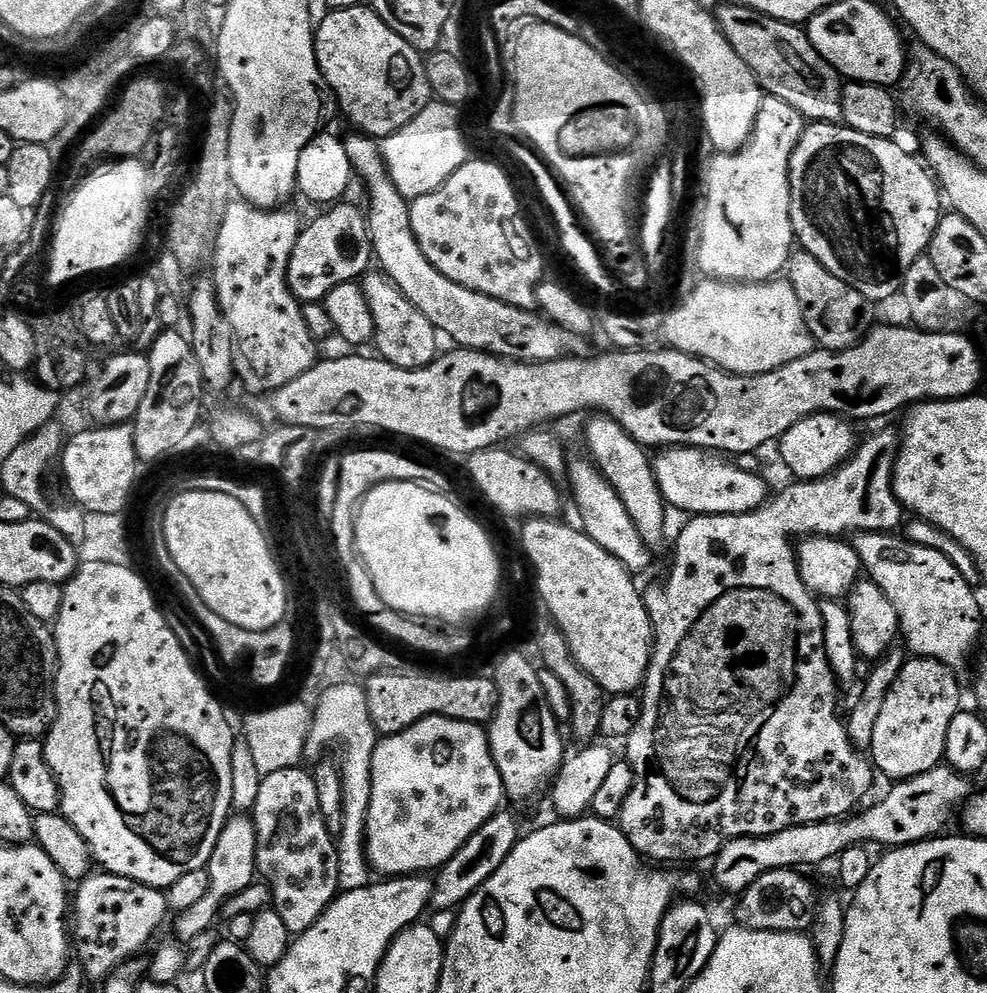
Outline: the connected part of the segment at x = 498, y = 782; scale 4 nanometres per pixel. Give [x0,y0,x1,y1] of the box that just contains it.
[364,716,506,878]

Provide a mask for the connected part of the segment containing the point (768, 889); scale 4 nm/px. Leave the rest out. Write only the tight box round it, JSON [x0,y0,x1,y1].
[735,868,818,933]

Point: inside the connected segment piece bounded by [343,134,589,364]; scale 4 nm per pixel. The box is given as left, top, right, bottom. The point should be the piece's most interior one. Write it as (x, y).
(472, 320)

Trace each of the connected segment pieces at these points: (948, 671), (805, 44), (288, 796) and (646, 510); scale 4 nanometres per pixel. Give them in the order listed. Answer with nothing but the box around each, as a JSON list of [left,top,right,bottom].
[[870,659,962,782],[716,2,843,124],[250,766,341,934],[586,414,667,548]]

